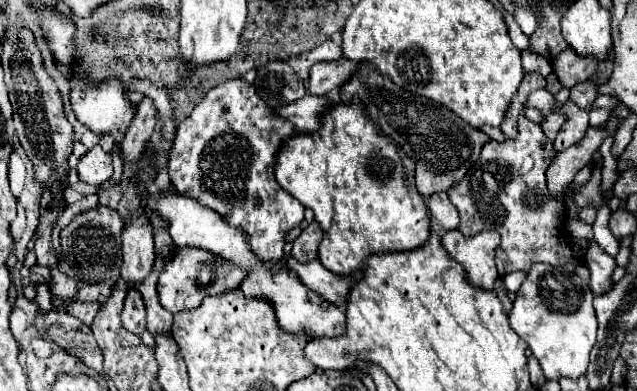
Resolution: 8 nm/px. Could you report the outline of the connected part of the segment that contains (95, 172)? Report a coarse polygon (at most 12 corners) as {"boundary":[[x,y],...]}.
{"boundary":[[101,145],[77,163],[79,179],[103,185],[113,175],[111,155]]}

